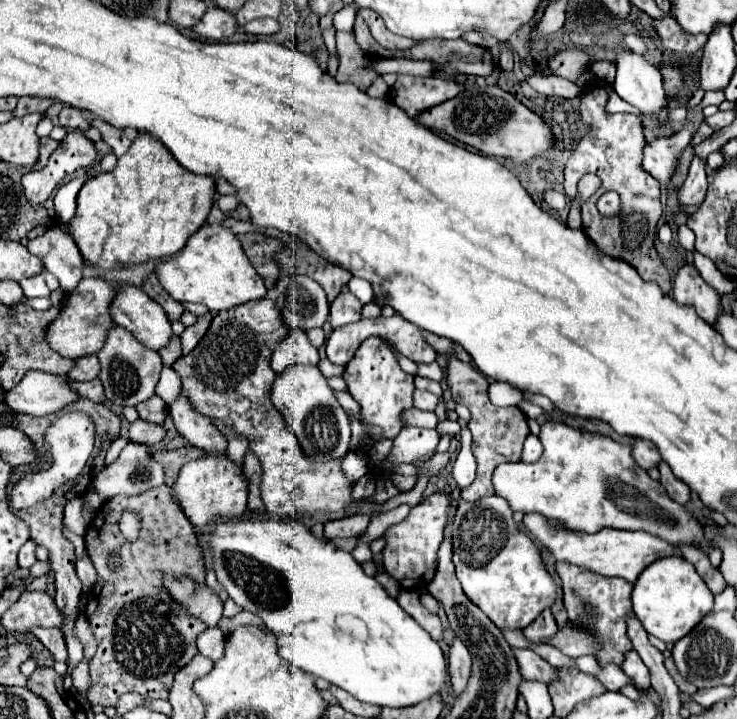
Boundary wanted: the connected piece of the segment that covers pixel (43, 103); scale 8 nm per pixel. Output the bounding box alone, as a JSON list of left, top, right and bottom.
[15,96,53,116]

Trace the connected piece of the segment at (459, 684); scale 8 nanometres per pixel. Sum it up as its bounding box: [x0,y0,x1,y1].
[449,638,471,694]

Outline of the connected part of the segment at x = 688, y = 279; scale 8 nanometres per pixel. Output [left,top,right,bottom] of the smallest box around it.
[673,264,721,324]

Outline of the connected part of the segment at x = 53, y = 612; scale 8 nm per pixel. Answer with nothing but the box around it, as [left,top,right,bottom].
[1,590,61,634]

